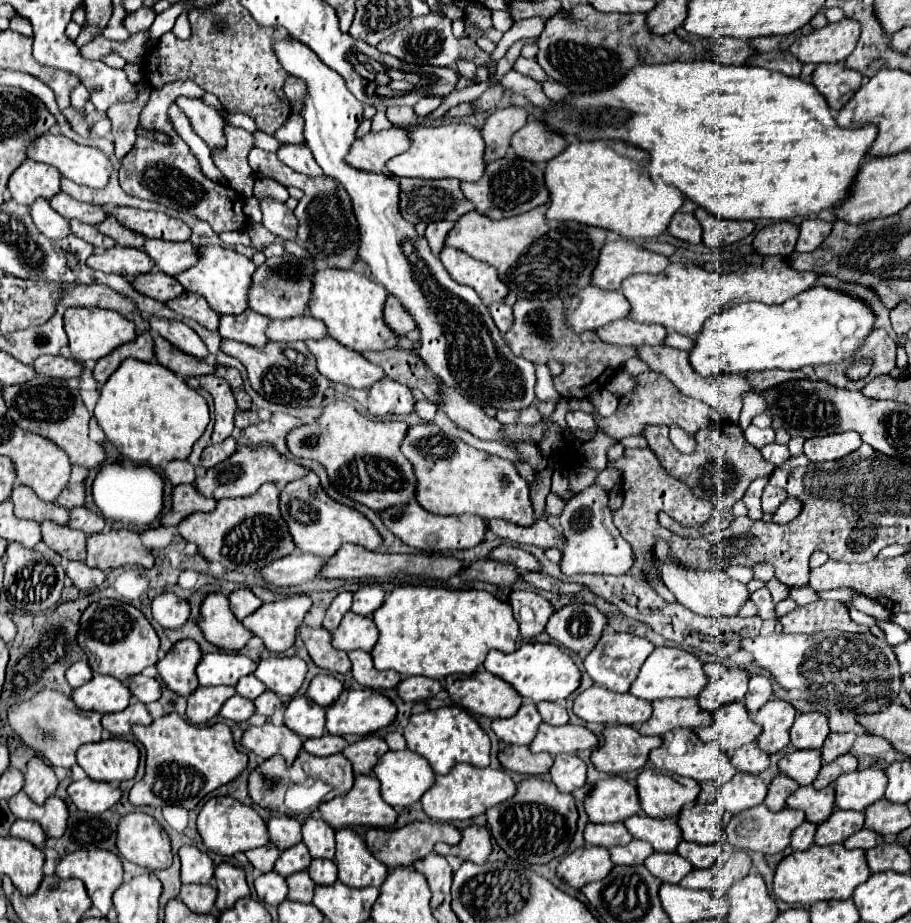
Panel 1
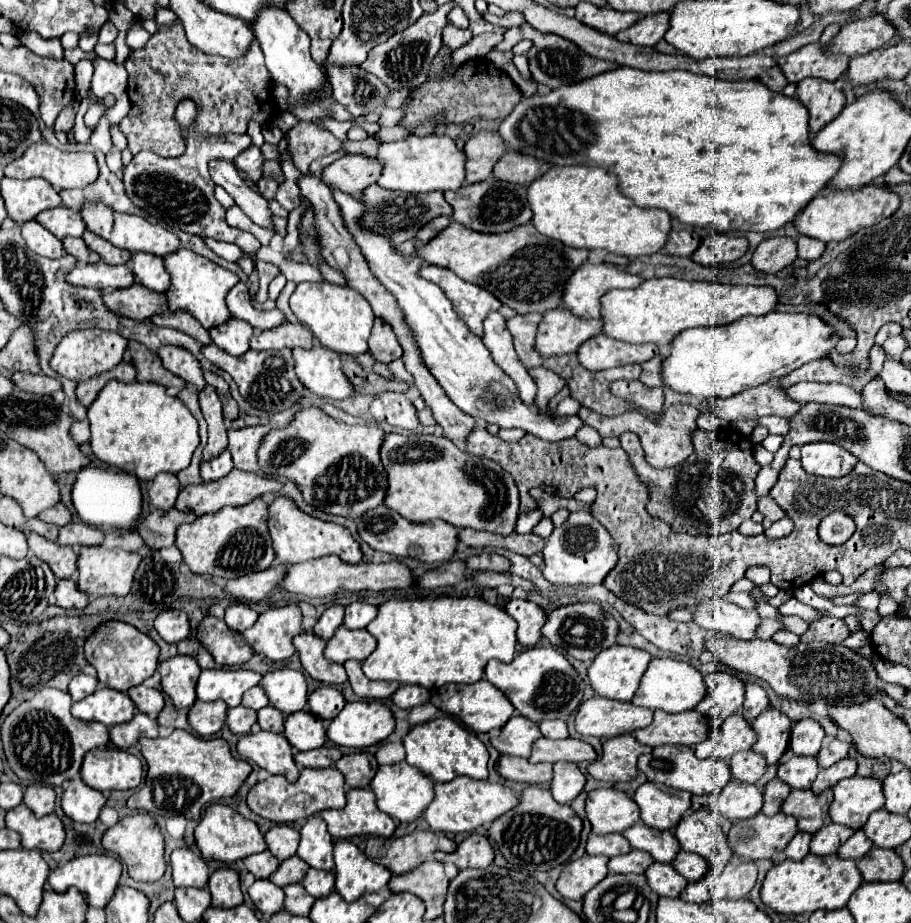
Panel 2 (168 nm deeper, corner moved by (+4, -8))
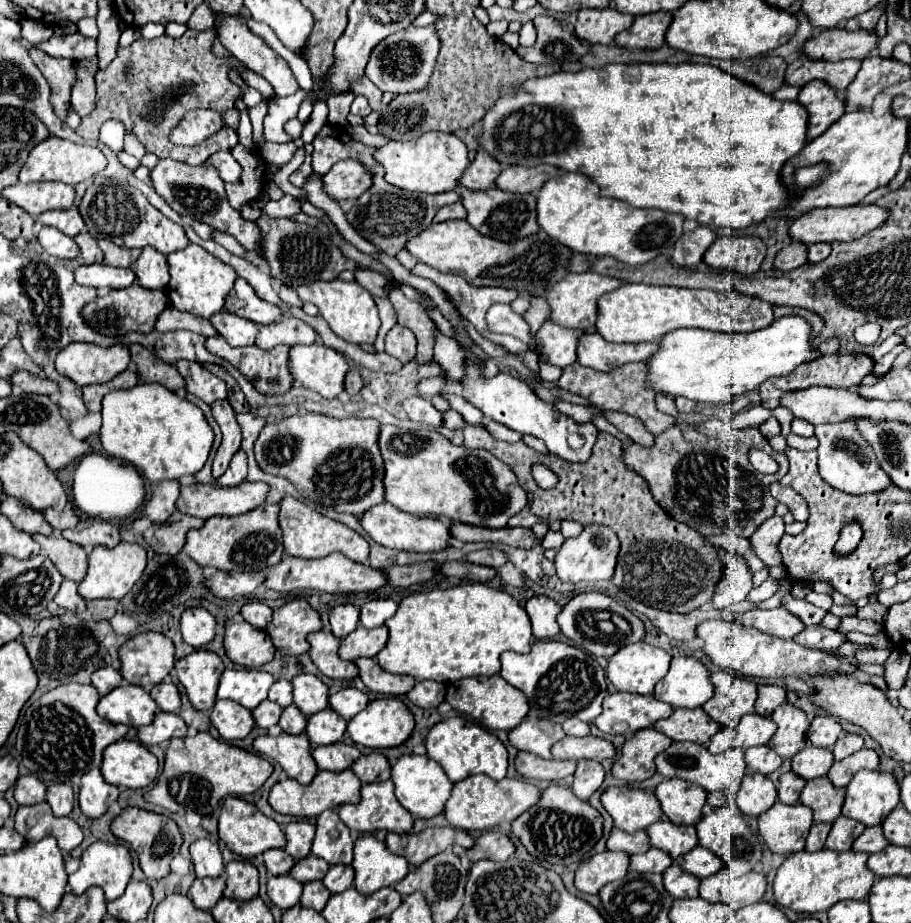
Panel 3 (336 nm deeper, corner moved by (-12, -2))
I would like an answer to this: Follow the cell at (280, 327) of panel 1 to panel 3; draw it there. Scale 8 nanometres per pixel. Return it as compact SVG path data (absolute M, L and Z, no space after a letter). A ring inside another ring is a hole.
M284 316L278 322L272 322L268 326L260 326L256 346L270 350L278 344L288 344L288 346L314 344L316 338L318 338L318 332L312 326L308 326L306 322L302 322L298 318Z

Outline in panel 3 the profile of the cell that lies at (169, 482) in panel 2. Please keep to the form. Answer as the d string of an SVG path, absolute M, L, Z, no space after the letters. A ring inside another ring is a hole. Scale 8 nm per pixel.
M164 480L152 488L152 498L146 502L144 516L152 522L166 522L166 518L176 510L176 500L180 496L178 480Z

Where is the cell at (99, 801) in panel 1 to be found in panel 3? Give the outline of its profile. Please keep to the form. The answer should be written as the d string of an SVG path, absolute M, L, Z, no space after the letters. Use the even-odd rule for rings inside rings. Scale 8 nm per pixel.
M100 768L90 770L88 774L82 776L82 788L78 794L78 802L82 812L88 818L100 818L106 814L106 810L110 808L110 804L118 798L118 788L108 784L102 774Z

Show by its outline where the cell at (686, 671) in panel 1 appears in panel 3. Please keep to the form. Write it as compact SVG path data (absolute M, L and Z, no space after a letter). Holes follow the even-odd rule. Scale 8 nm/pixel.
M688 656L672 658L668 674L656 684L654 698L670 704L673 708L698 708L714 696L708 668Z

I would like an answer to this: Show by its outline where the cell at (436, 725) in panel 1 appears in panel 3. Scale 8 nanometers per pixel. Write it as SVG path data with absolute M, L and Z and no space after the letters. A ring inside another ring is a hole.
M450 716L438 724L434 724L424 740L428 758L442 764L444 772L452 782L460 782L472 774L486 774L494 780L502 780L508 768L508 752L504 744L480 724L464 718L464 716Z

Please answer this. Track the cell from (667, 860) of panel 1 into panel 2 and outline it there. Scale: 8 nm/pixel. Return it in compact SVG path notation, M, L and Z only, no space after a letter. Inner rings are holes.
M654 862L646 870L646 880L656 894L666 898L678 898L688 884L680 874L676 874L676 870L670 864L662 864L662 862Z

